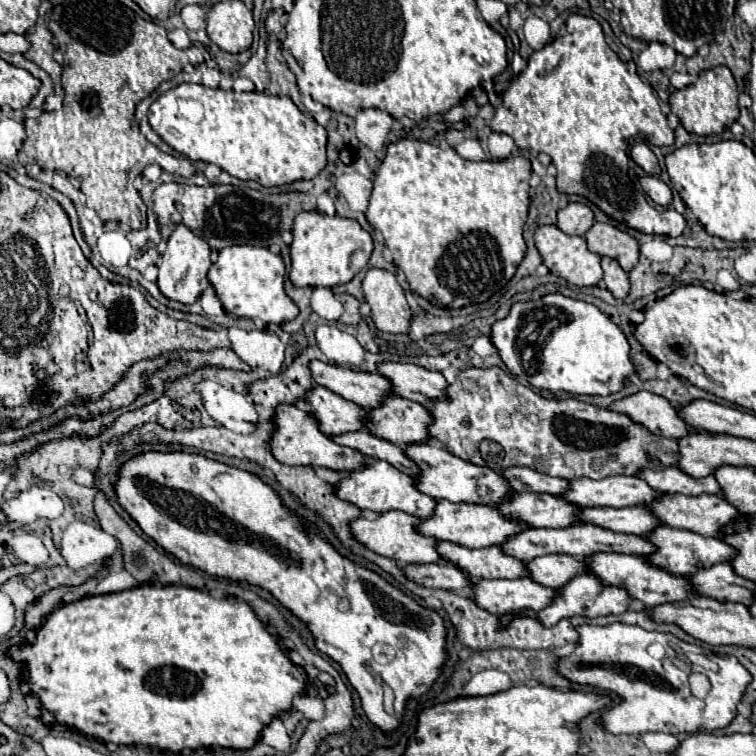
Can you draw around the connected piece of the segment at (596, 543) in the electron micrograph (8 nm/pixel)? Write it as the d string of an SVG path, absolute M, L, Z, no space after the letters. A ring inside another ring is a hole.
M579 523L567 529L527 529L515 537L511 537L505 545L501 545L507 555L513 555L521 561L531 561L541 555L549 553L567 553L577 559L585 559L595 553L627 553L627 555L651 555L655 553L655 545L639 535L625 535L625 533L615 533L611 529L595 527L591 523Z

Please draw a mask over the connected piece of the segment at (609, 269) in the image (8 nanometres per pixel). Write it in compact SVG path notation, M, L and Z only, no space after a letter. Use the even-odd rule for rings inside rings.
M609 257L601 259L601 267L603 267L603 281L605 281L607 289L611 291L611 295L615 299L625 299L629 293L627 273L619 267L619 263L615 259L609 259Z

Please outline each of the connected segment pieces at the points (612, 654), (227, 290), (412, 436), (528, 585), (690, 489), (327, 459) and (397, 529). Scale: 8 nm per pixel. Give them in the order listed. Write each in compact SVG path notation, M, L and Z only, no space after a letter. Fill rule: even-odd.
M613 623L607 627L581 625L579 647L569 655L559 659L559 673L575 683L591 685L615 695L615 705L607 709L601 723L607 731L643 735L647 731L663 733L699 733L727 727L735 715L737 705L751 683L751 673L735 659L721 657L719 673L709 673L711 693L705 699L697 699L689 689L689 675L699 671L691 665L689 653L705 653L703 647L685 643L671 633L645 631L637 625ZM651 645L661 645L665 649L663 657L653 657L649 653ZM733 659L733 661L731 661Z
M233 245L219 253L217 263L211 265L207 279L219 297L223 309L233 317L261 321L263 325L269 323L285 323L293 321L299 313L297 305L285 295L283 279L285 279L285 263L281 255L271 253L263 247L249 247L249 245Z
M389 397L385 405L369 413L367 421L367 429L371 433L401 447L433 441L429 433L429 425L433 423L431 411L403 397Z
M531 577L519 579L479 579L473 583L475 603L491 613L523 613L541 611L551 605L557 589L543 587Z
M669 467L663 471L653 471L653 469L643 469L639 473L653 489L659 489L663 493L683 493L683 495L723 495L723 489L719 487L717 479L713 475L695 479L687 473L683 473L679 467Z
M279 405L275 415L275 425L277 429L271 439L271 449L277 461L285 465L313 465L313 467L323 465L335 471L359 471L367 465L367 459L363 453L335 443L329 435L319 431L319 423L315 423L313 415L309 415L307 411L301 411L295 405Z
M387 511L383 513L379 519L369 521L365 517L357 519L351 523L353 533L357 537L357 541L365 543L371 551L391 557L401 565L423 565L423 563L443 563L443 557L437 553L437 543L439 539L435 537L425 537L417 531L417 525L421 523L421 519L415 519L415 515L407 515L403 511Z

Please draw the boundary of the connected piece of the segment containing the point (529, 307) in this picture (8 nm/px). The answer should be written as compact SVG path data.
M559 293L545 295L539 301L515 303L511 313L493 325L491 339L499 349L503 363L515 377L527 381L531 387L547 389L553 393L565 391L571 395L611 395L621 391L625 383L637 375L635 363L629 355L629 341L625 333L611 321L611 317L591 303L569 299Z

